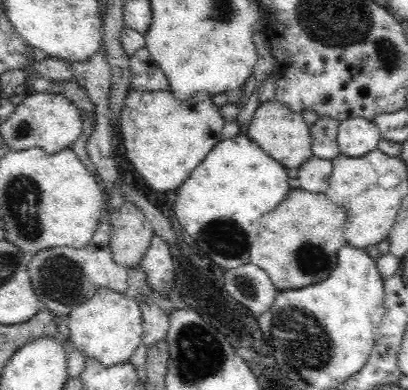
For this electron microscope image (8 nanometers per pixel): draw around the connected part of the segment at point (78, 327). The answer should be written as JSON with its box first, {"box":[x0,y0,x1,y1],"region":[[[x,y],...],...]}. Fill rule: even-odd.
{"box":[66,288,142,368],"region":[[[100,288],[94,293],[91,300],[86,301],[86,304],[74,306],[70,315],[66,316],[66,322],[68,340],[74,345],[74,348],[84,355],[85,358],[98,359],[105,368],[129,361],[142,340],[141,308],[133,300],[133,294],[124,296],[108,288]]]}

